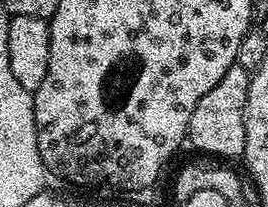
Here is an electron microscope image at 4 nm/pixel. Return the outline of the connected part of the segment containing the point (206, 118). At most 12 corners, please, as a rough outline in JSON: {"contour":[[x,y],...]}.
{"contour":[[228,69],[196,105],[188,143],[238,159],[251,72]]}

